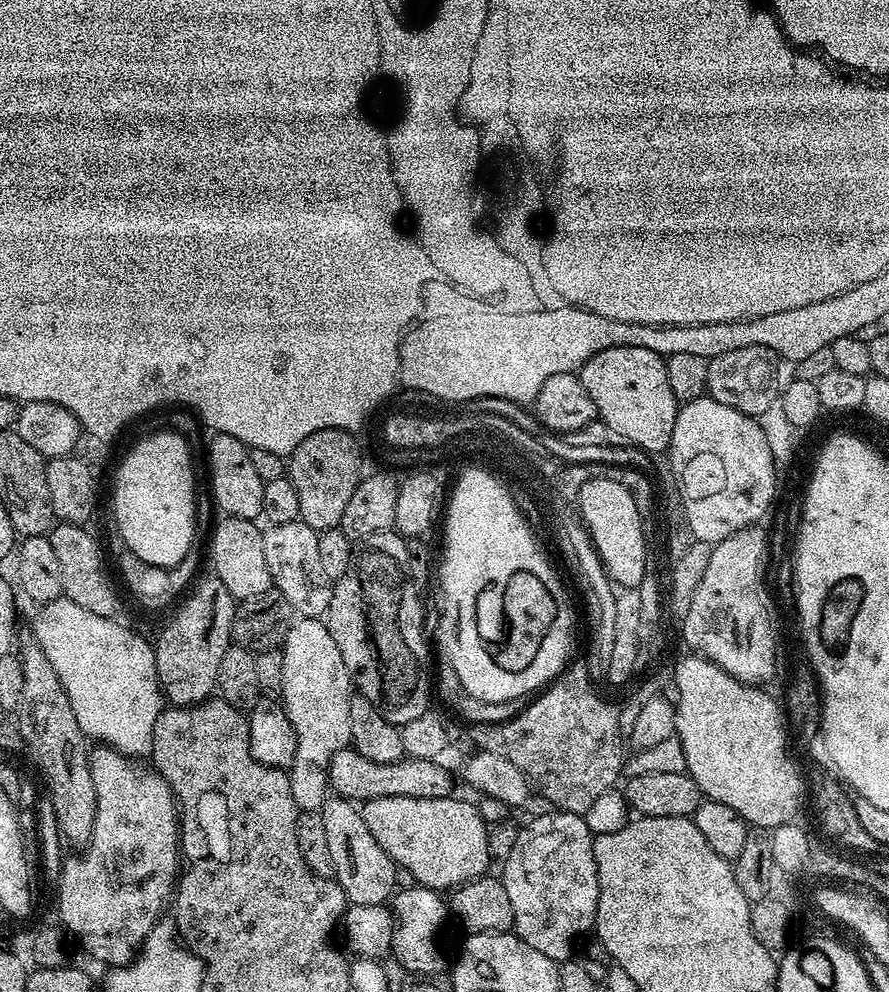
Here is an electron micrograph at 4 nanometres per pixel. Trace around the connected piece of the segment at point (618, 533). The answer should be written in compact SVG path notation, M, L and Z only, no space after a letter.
M590 480L580 489L576 507L612 583L640 588L649 572L644 569L644 539L639 532L640 520L636 519L636 507L628 498L628 492L608 480Z

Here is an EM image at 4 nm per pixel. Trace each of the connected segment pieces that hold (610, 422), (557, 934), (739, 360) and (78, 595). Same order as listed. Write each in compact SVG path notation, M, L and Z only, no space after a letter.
M610 346L594 354L594 358L587 360L578 370L582 386L586 386L586 394L590 394L594 402L598 420L608 426L616 438L648 452L665 451L674 434L678 402L674 398L674 390L670 390L670 381L666 379L664 362L665 357L642 346Z
M555 811L545 816L534 816L527 821L528 825L523 825L518 834L518 842L514 842L514 850L510 850L510 854L502 861L502 879L506 886L506 894L510 898L510 906L514 906L514 922L516 927L514 929L517 936L521 936L530 946L534 946L534 950L538 950L538 954L546 954L546 958L557 962L564 962L569 959L568 956L572 952L572 947L576 944L576 939L579 936L587 937L593 931L596 922L596 911L598 910L598 894L600 887L598 886L598 866L594 862L594 850L592 849L592 842L594 839L594 832L588 829L588 824L583 815L575 812Z
M742 346L742 350L726 350L726 354L718 354L708 361L707 395L722 402L722 406L734 406L734 410L747 416L763 417L763 412L778 400L776 364L776 353L766 346Z
M57 523L51 529L48 540L58 558L61 574L61 590L63 595L82 610L90 610L90 614L98 614L109 618L116 613L116 588L112 585L112 576L104 565L104 552L100 544L88 533L87 527L78 524Z

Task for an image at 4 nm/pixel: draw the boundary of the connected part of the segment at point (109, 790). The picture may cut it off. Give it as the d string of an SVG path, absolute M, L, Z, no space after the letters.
M96 746L90 752L90 770L94 778L94 794L96 795L96 813L94 814L96 835L93 837L92 848L89 849L87 857L82 862L74 862L70 858L64 862L64 868L61 871L61 874L64 875L61 908L63 908L64 918L68 924L71 924L72 928L79 932L81 938L88 944L88 948L92 949L97 965L119 966L131 963L135 959L145 938L150 934L150 930L154 930L154 926L165 915L164 907L167 904L169 907L170 901L173 899L174 889L178 883L178 873L182 868L182 853L180 851L180 822L182 817L178 811L176 795L172 793L170 786L159 776L156 769L147 763L136 758L122 756L115 748Z

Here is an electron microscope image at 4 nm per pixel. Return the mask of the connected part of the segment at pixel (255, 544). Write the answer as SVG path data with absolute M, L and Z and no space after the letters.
M224 516L218 520L215 521L216 529L208 540L211 575L219 578L222 586L230 590L233 600L237 602L249 602L267 595L272 588L272 579L270 569L266 566L266 553L262 550L264 534L261 525L256 520L243 520L233 516Z

